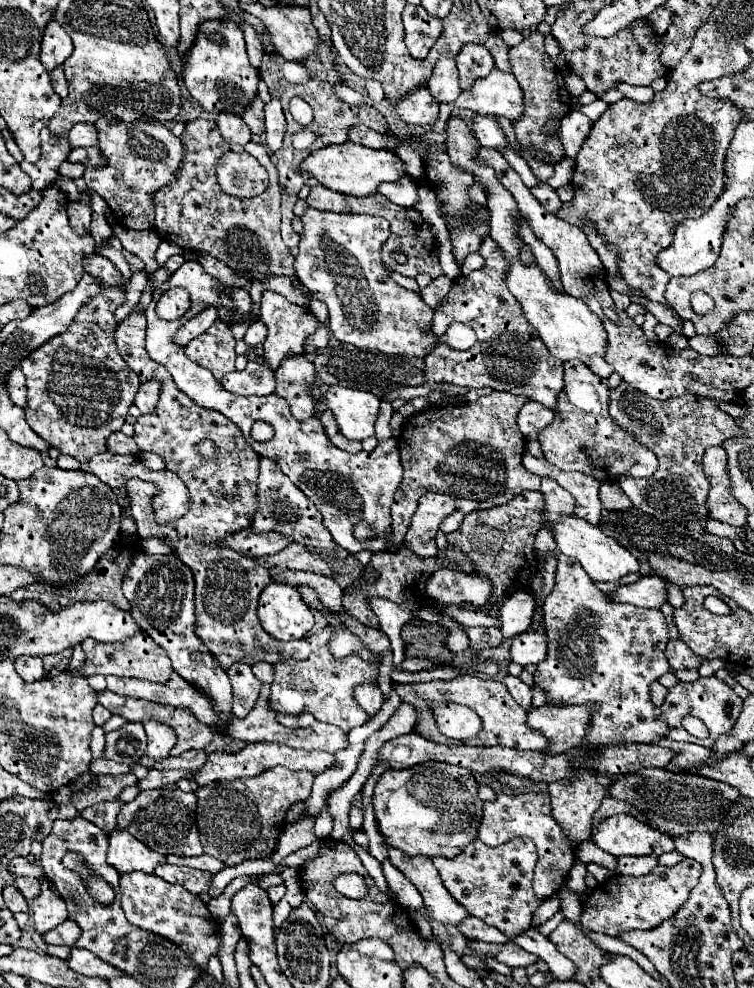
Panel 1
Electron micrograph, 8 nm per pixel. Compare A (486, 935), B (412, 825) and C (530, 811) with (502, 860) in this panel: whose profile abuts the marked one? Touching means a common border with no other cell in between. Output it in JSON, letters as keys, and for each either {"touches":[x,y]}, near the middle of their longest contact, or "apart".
{"A":{"touches":[490,925]},"B":{"touches":[455,855]},"C":{"touches":[535,863]}}

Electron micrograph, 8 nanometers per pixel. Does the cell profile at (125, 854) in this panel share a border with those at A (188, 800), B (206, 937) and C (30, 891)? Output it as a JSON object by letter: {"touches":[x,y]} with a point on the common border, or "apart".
{"A":{"touches":[141,841]},"B":{"touches":[137,870]},"C":"apart"}

